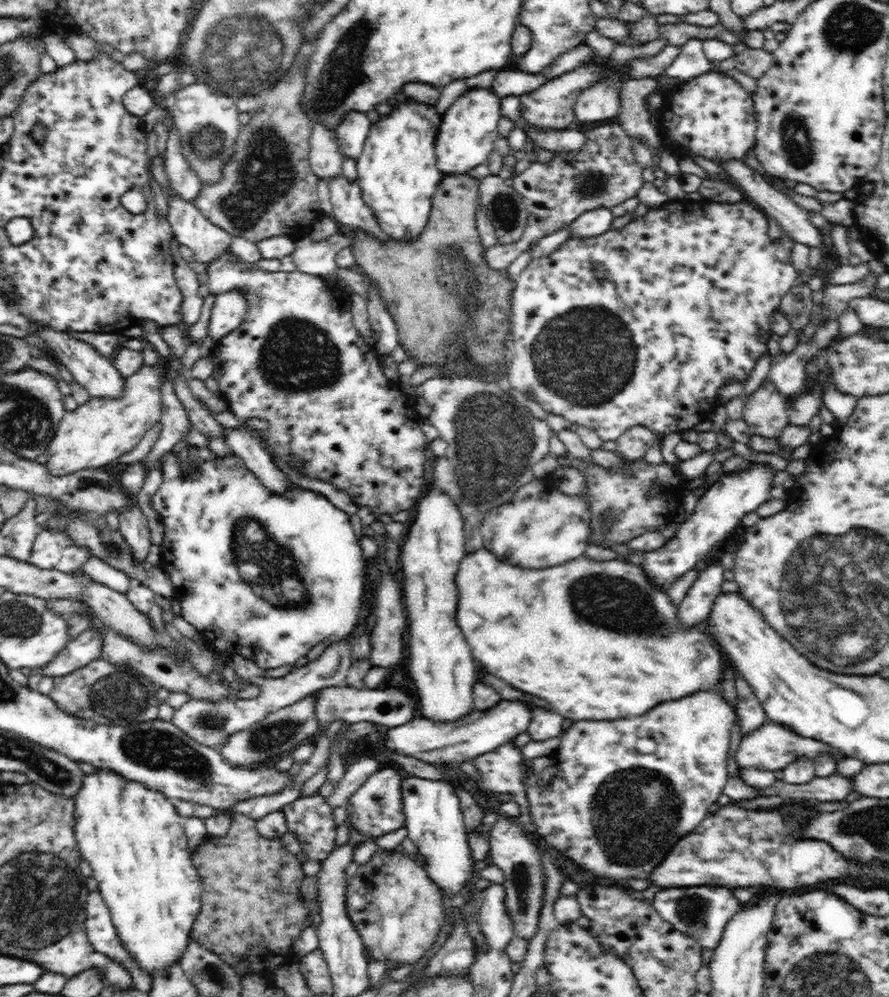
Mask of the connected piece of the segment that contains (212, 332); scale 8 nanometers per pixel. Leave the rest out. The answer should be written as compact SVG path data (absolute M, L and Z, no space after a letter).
M226 290L216 295L212 306L207 336L216 344L220 338L236 330L248 310L248 301L239 290Z

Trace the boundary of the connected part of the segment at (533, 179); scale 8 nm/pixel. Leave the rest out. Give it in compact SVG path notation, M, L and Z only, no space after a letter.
M599 125L585 132L585 143L580 150L555 151L552 162L543 164L533 162L522 166L518 173L513 176L511 182L513 188L522 196L524 205L529 211L526 228L522 238L514 244L500 244L490 248L483 248L482 257L493 269L504 271L516 258L518 254L526 252L530 247L535 247L538 240L564 229L571 225L581 214L597 209L612 209L629 199L635 198L645 184L643 168L637 164L634 151L632 150L632 139L624 132L620 125Z

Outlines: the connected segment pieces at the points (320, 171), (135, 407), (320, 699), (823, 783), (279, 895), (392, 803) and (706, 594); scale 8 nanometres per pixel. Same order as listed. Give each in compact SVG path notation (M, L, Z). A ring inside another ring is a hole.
M313 124L309 145L309 162L312 173L317 179L330 181L340 177L343 156L338 150L337 133L323 124Z
M162 360L158 362L159 367L150 367L145 363L134 372L132 376L124 377L124 396L122 398L88 398L86 404L82 404L70 412L66 412L64 418L60 420L58 430L48 446L49 457L45 462L47 471L52 476L66 476L78 470L103 470L105 466L110 466L117 462L120 456L134 450L139 442L144 438L144 434L159 422L162 410L161 386L165 380L166 363Z
M329 687L318 691L316 701L316 717L319 725L329 725L338 720L346 721L346 723L368 722L381 725L386 728L395 728L403 726L408 722L416 719L421 714L421 705L418 698L405 694L400 690L388 688L386 690L356 690L352 687Z
M837 774L828 777L815 777L808 784L787 784L778 781L769 788L759 790L761 796L780 796L782 798L820 800L839 802L853 792L853 780Z
M238 812L230 816L230 820L231 826L226 836L210 835L202 840L196 850L190 852L202 883L202 904L190 933L191 940L217 954L230 966L245 958L248 961L248 973L260 974L271 981L276 967L296 959L292 944L313 922L313 914L308 909L309 902L304 901L300 893L300 884L305 877L303 864L284 847L281 838L262 837L253 818Z
M384 767L375 772L358 788L347 802L349 824L369 838L378 838L388 832L394 832L406 824L404 805L402 805L403 772L394 767Z
M720 563L710 564L698 572L694 584L678 604L678 619L684 627L695 628L698 622L706 621L714 600L721 592L720 587L725 580L722 574L724 568Z

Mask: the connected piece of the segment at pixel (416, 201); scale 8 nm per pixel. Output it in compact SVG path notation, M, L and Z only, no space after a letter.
M408 97L408 102L396 104L392 109L390 116L381 116L377 123L370 126L364 150L358 156L357 182L362 191L362 199L374 212L380 229L394 241L407 242L418 239L423 234L428 225L435 191L443 180L435 157L435 140L441 118L436 116L435 106L430 106L427 101L418 101L414 97Z

